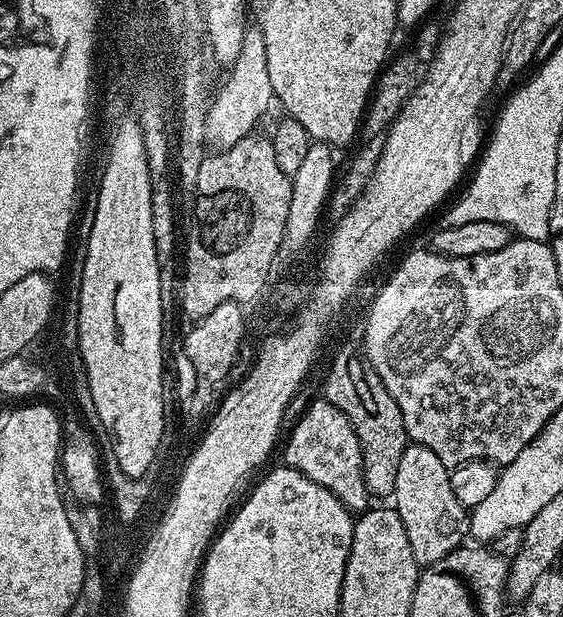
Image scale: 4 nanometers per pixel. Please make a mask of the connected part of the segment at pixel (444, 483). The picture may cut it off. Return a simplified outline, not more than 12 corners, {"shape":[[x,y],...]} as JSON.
{"shape":[[406,445],[397,511],[418,567],[466,541],[467,507],[450,467]]}

